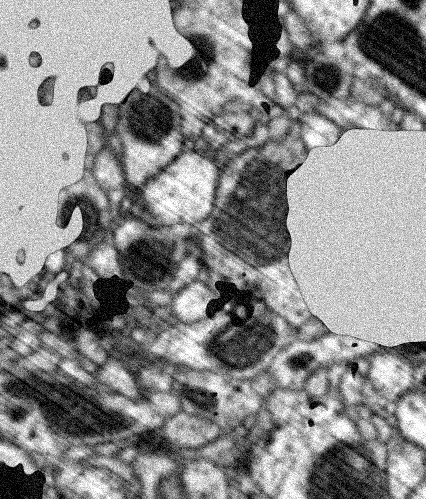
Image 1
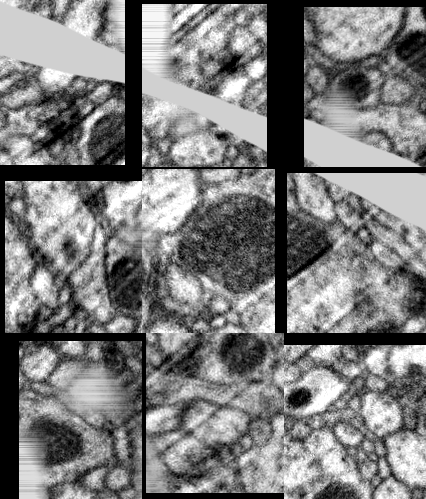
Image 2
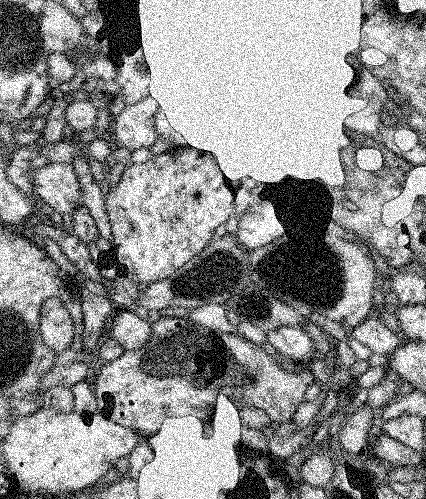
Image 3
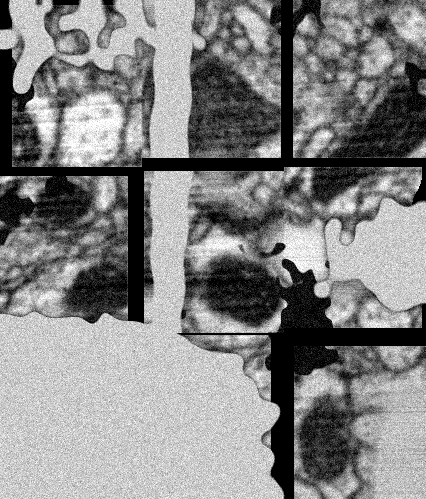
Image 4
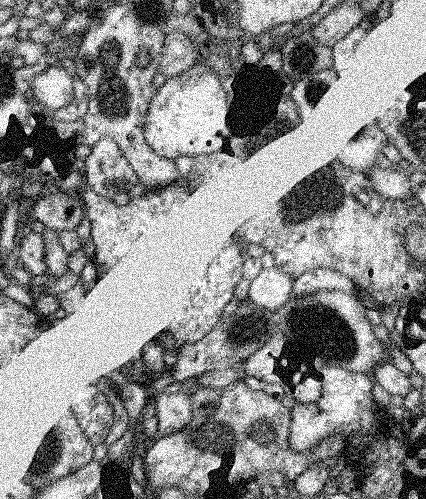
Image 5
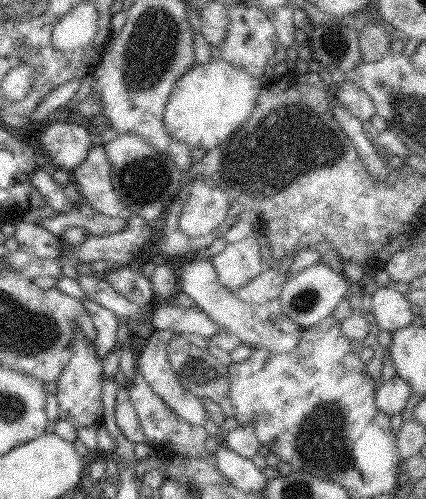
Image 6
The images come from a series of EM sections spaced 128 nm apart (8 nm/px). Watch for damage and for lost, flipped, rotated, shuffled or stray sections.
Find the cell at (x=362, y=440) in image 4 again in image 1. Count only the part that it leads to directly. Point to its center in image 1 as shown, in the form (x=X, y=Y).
(x=406, y=471)

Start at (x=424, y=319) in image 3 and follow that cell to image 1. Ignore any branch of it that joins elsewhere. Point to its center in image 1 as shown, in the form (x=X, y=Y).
(x=391, y=378)

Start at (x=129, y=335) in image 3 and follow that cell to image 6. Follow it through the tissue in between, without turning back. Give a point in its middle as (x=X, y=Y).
(x=153, y=363)

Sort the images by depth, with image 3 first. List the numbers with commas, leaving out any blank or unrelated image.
3, 5, 6, 2, 1, 4

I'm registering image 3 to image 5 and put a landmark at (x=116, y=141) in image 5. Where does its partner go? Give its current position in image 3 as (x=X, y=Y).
(x=143, y=112)

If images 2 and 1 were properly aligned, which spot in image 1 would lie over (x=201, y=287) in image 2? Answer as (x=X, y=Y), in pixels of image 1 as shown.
(x=229, y=270)

